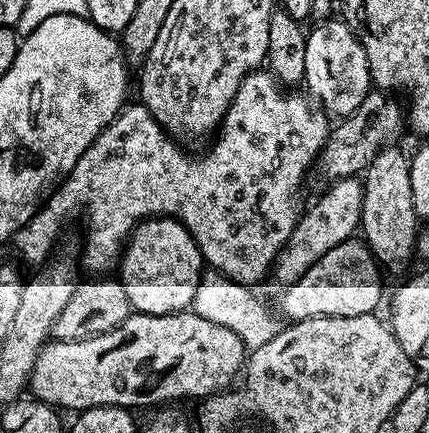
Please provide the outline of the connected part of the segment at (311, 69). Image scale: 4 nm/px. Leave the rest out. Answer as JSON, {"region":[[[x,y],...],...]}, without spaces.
{"region":[[[323,18],[316,24],[319,25],[306,33],[307,45],[305,46],[304,70],[305,87],[308,88],[306,91],[312,97],[319,96],[320,102],[318,101],[318,103],[328,117],[346,118],[352,116],[357,110],[357,106],[361,106],[361,102],[365,102],[365,98],[373,90],[371,71],[369,70],[369,62],[365,58],[365,50],[359,39],[355,37],[354,30],[347,25],[346,20],[342,18]]]}

